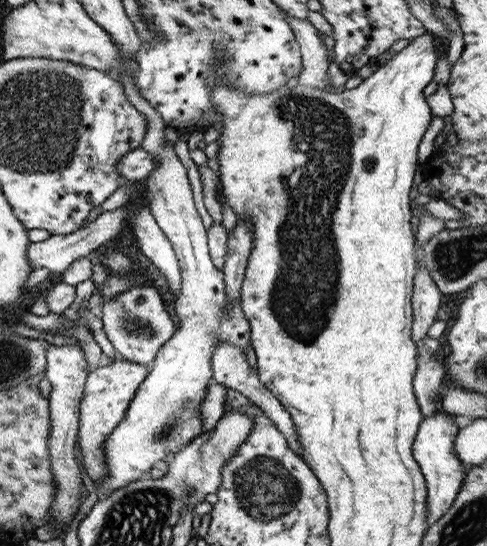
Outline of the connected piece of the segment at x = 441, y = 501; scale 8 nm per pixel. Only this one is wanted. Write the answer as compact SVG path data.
M437 411L432 416L423 419L417 427L417 432L412 446L412 457L420 467L424 478L426 495L425 523L430 528L450 508L454 497L458 495L460 486L464 480L466 468L454 455L454 438L458 434L458 428L450 415Z

